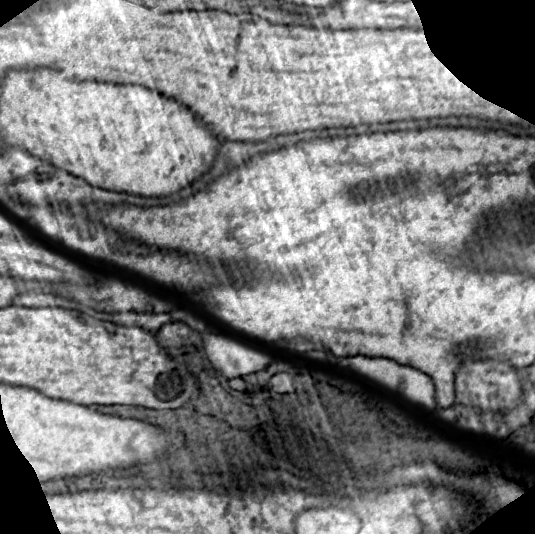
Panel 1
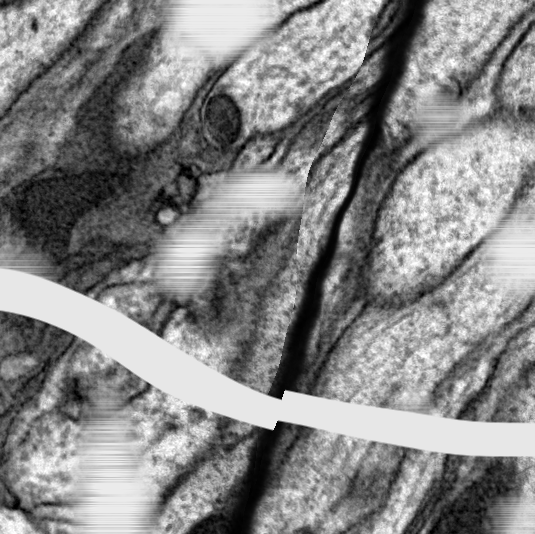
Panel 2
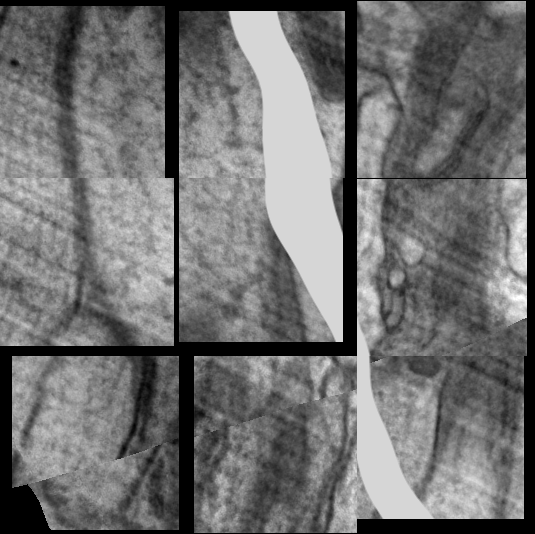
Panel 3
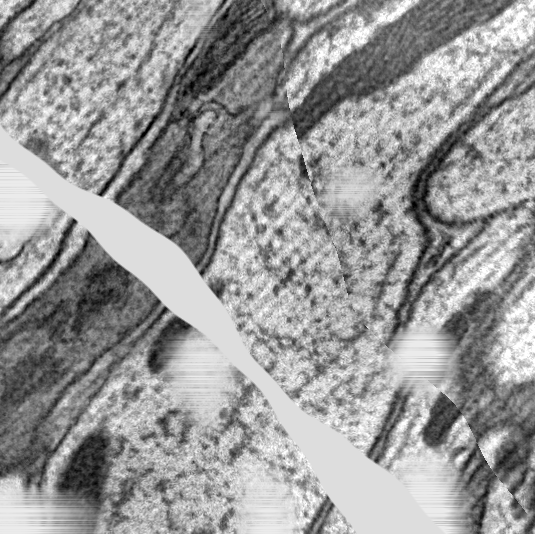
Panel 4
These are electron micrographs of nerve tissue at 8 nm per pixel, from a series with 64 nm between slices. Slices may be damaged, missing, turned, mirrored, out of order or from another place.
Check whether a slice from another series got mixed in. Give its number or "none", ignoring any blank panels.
none

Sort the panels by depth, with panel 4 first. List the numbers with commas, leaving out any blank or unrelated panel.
4, 3, 1, 2

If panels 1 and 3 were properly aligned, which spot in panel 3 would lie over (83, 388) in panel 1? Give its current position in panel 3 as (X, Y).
(419, 443)

